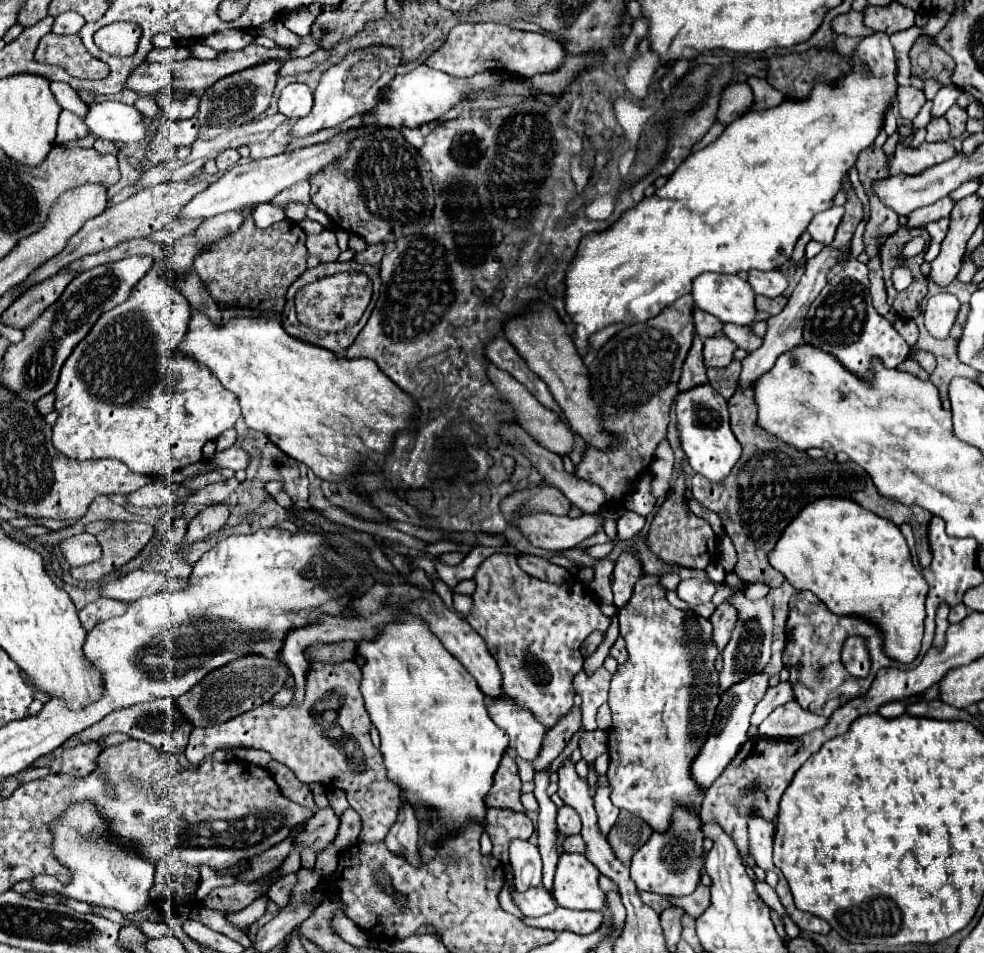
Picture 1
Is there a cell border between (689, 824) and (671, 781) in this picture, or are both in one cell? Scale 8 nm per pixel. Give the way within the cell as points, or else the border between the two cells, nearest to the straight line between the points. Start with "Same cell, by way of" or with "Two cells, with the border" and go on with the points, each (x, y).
Two cells, with the border (653, 832), (661, 833), (670, 829), (677, 808), (682, 808), (691, 814), (699, 814)

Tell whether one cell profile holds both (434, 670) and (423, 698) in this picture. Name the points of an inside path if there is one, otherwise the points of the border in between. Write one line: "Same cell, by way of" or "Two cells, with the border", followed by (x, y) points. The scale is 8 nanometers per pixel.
Same cell, by way of (431, 684)

